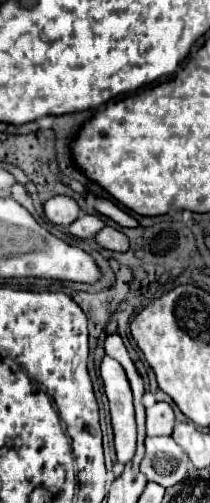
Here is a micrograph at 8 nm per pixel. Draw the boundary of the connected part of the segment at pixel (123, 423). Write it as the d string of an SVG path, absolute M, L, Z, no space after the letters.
M112 357L102 359L102 381L106 383L106 395L110 401L110 417L114 427L114 449L120 463L128 463L136 451L136 421L132 391L122 371L122 365Z

